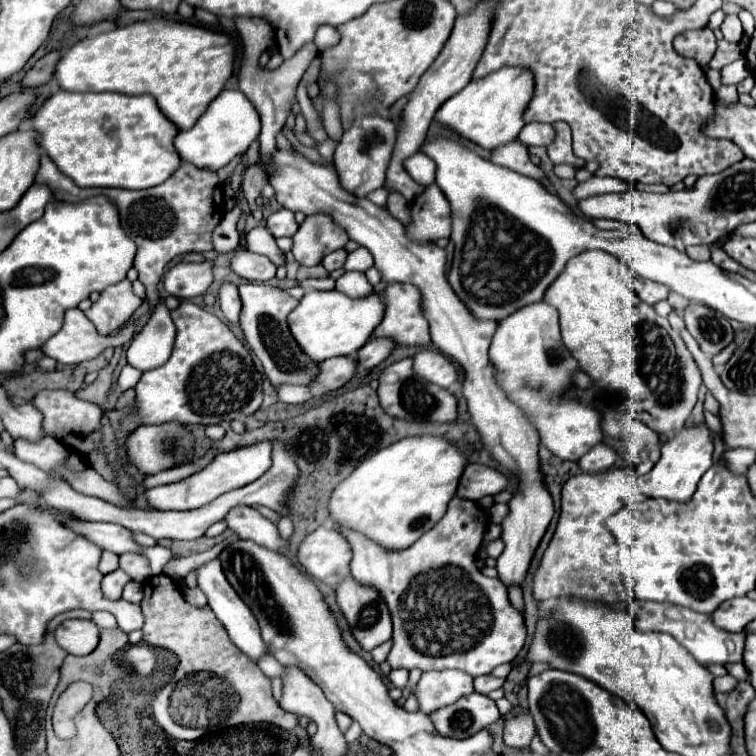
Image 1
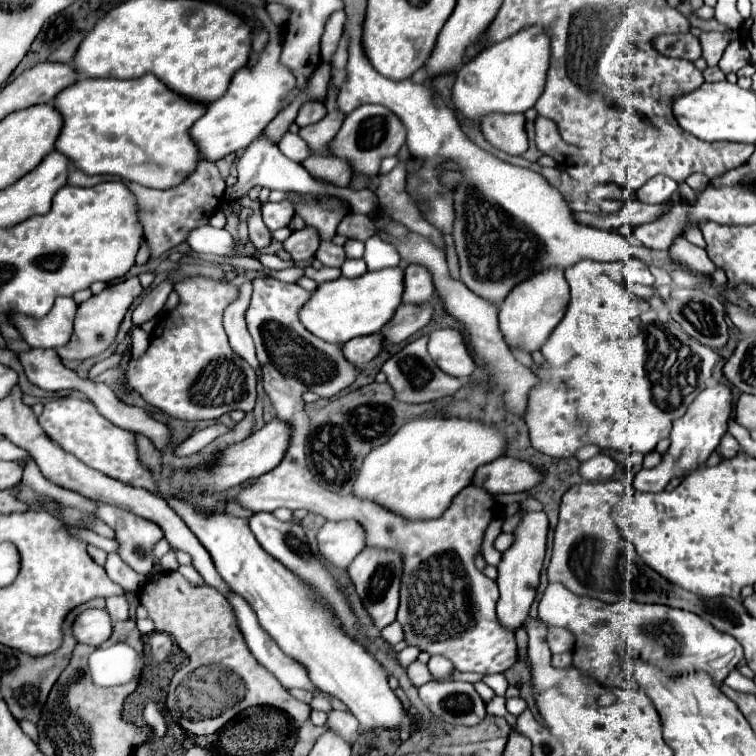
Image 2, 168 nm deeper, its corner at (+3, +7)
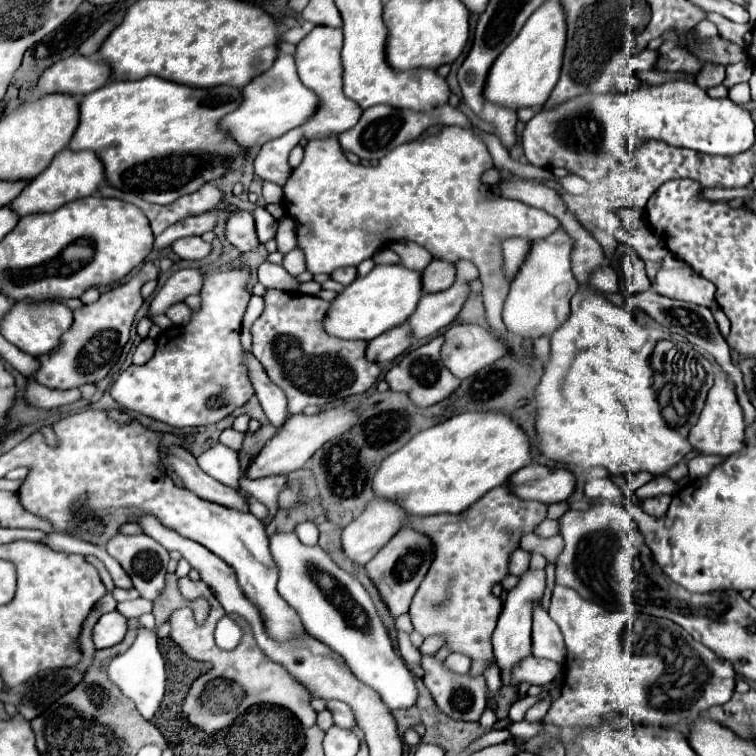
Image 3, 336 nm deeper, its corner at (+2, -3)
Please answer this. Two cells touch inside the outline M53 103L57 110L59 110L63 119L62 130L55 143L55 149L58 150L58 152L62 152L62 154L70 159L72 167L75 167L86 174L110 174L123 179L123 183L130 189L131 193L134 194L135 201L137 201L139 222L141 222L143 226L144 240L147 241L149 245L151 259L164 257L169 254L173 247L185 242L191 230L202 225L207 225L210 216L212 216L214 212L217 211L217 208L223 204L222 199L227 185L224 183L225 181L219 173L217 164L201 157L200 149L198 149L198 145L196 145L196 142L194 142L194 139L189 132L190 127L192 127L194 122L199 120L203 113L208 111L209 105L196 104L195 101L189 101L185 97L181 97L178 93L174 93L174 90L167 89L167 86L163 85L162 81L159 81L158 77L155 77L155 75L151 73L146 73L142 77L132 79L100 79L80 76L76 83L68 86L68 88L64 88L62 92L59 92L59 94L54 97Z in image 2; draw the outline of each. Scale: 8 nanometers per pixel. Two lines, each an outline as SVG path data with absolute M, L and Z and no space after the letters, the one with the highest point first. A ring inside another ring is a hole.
M154 74L132 79L80 76L53 103L63 119L55 149L86 174L110 174L146 188L168 190L185 182L202 158L189 130L209 105L181 97Z
M199 159L199 164L185 182L168 190L146 188L136 182L123 181L134 194L139 209L139 222L143 226L144 240L149 245L151 259L164 257L178 244L185 242L194 228L207 225L210 216L221 206L227 185L219 173L217 164Z

